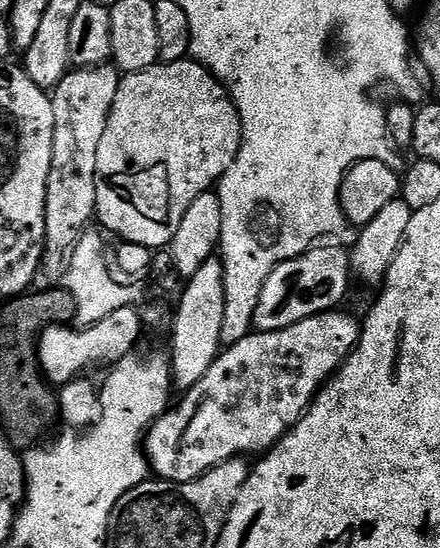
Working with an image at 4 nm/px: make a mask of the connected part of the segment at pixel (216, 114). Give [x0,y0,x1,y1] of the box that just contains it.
[95,60,243,252]

